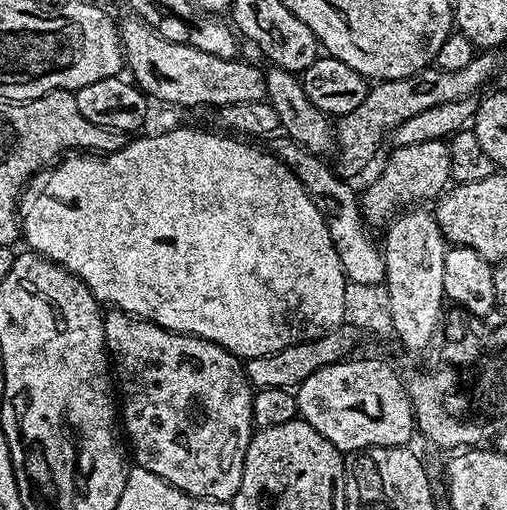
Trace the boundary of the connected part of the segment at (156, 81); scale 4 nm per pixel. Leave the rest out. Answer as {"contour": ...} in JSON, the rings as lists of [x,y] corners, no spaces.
{"contour":[[[128,18],[119,23],[119,46],[124,62],[129,62],[128,74],[132,82],[146,96],[174,103],[177,107],[201,107],[204,103],[210,103],[214,109],[239,101],[255,101],[264,96],[265,77],[262,68],[252,67],[237,59],[215,57],[191,45],[167,41],[155,34],[143,20]]]}

